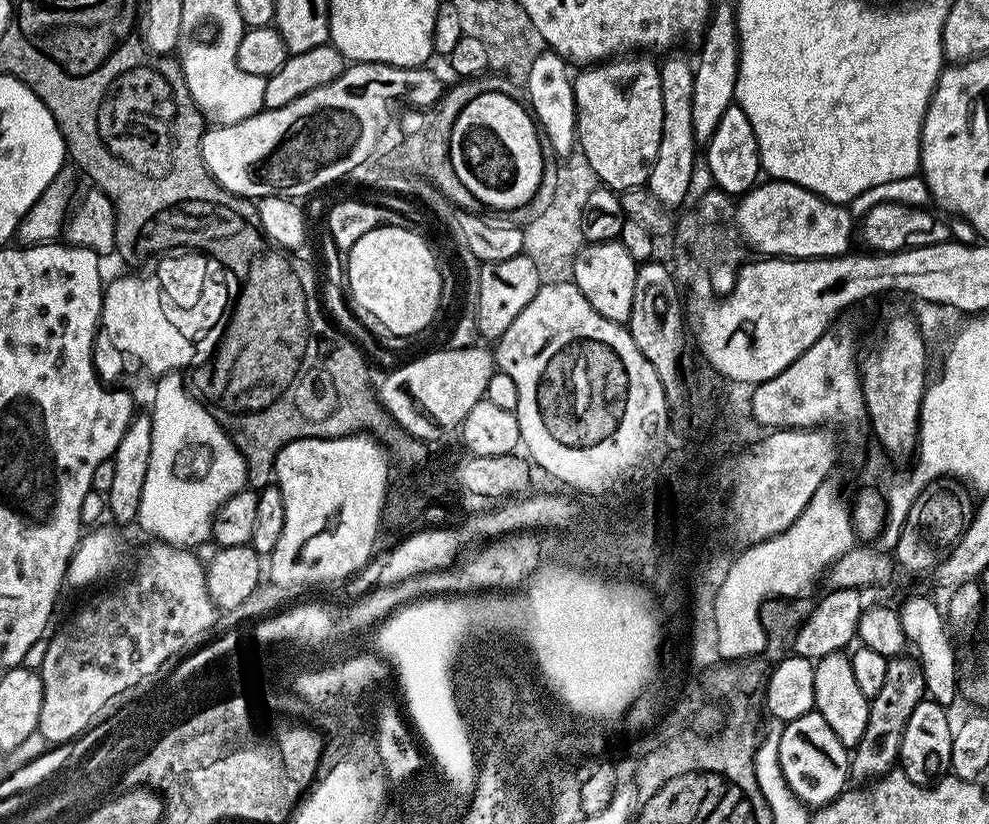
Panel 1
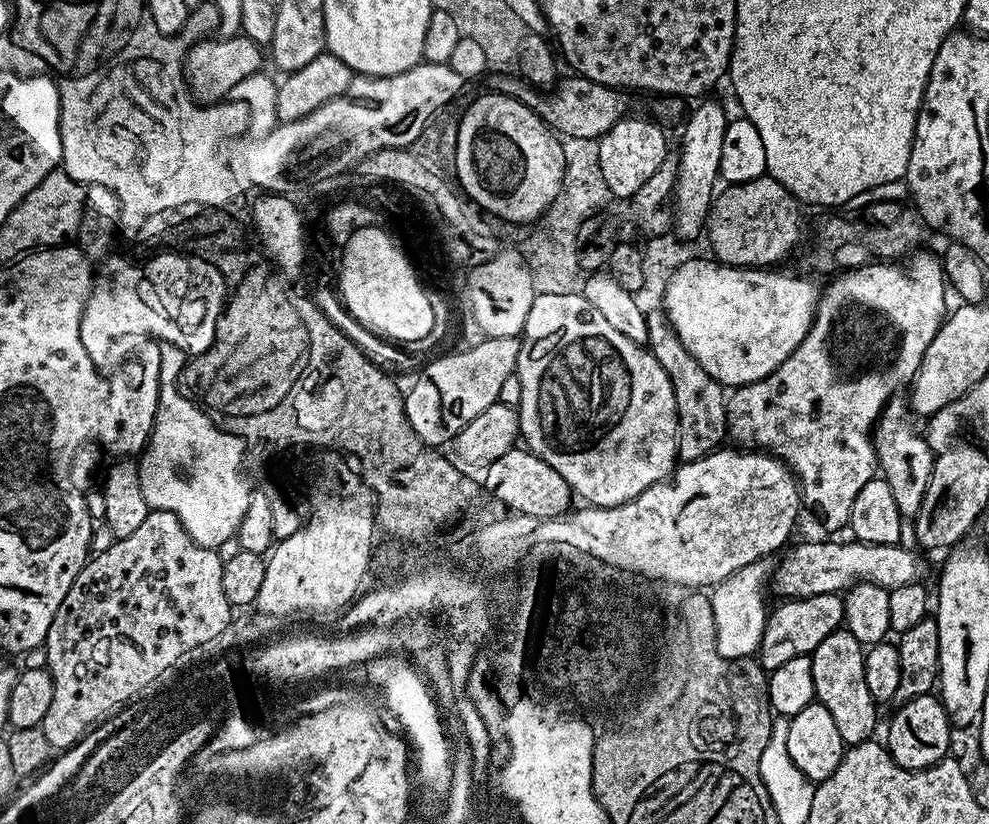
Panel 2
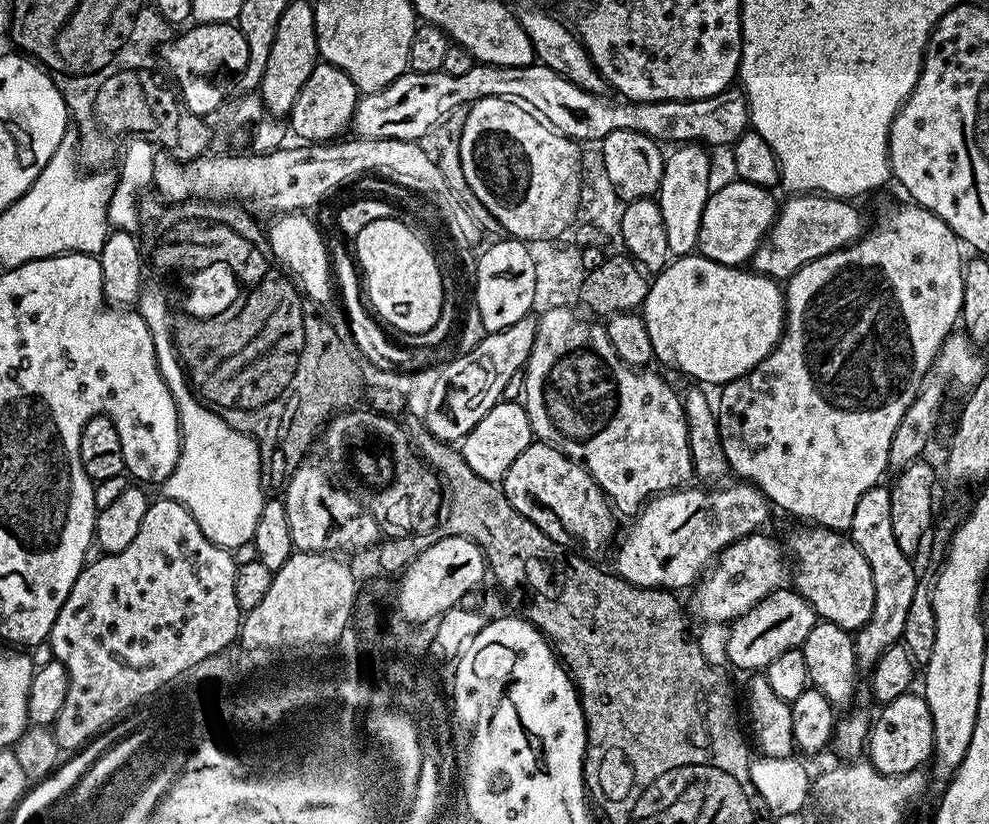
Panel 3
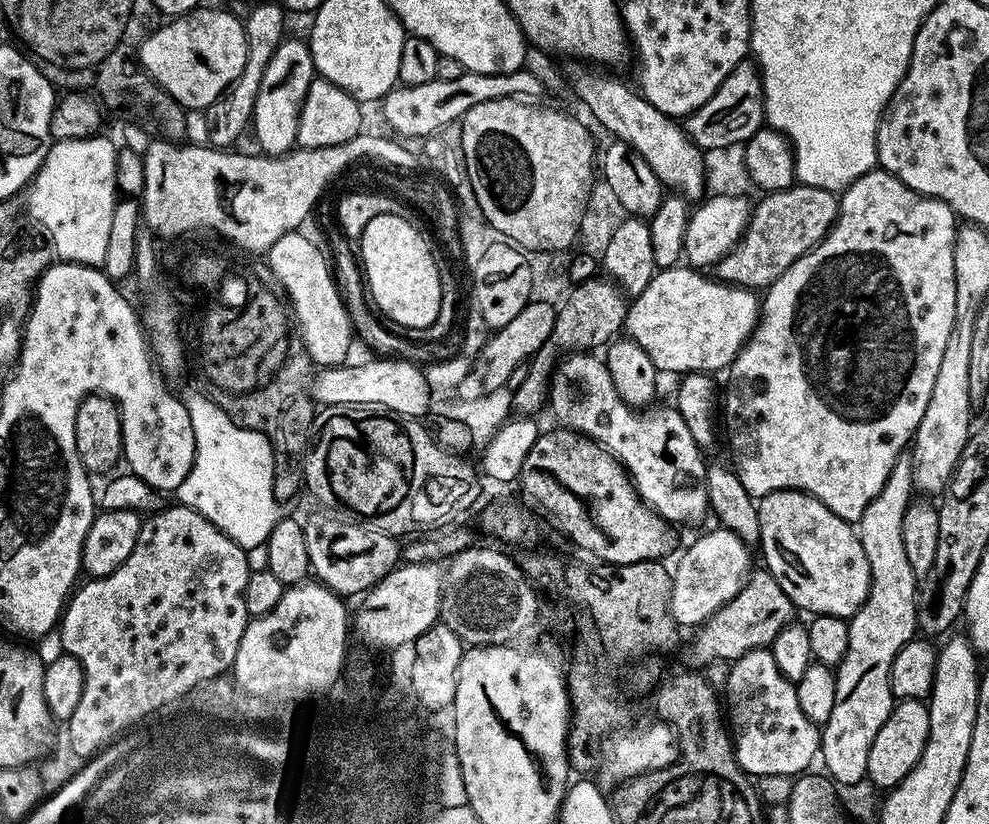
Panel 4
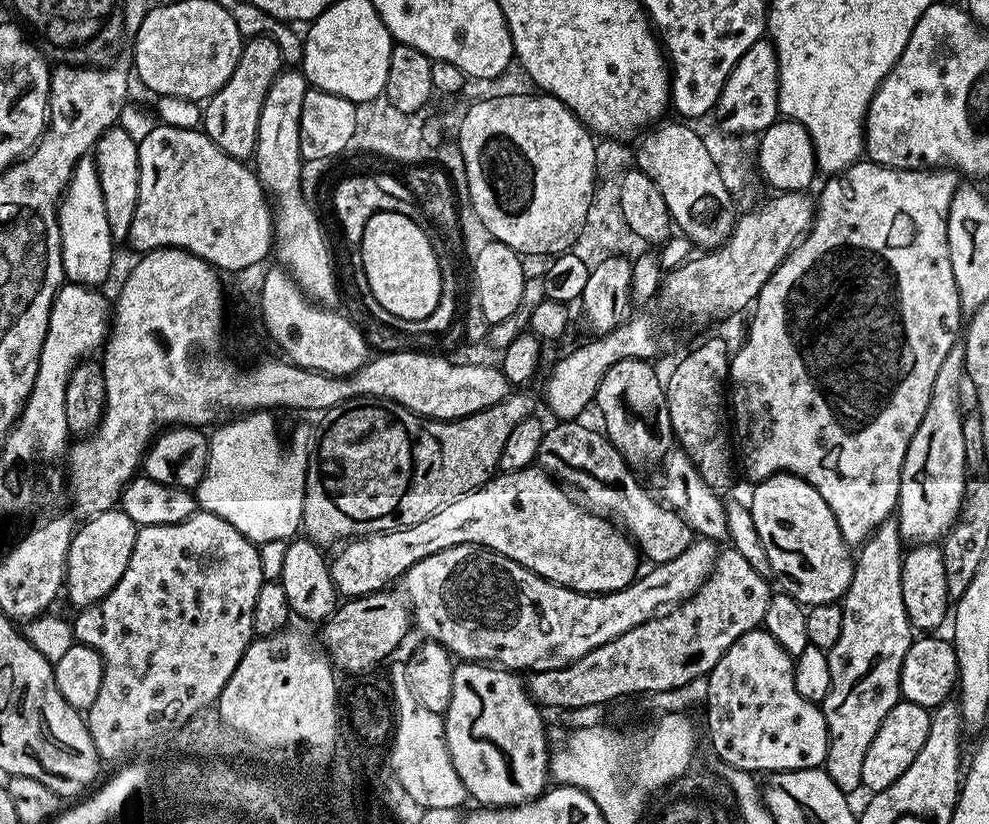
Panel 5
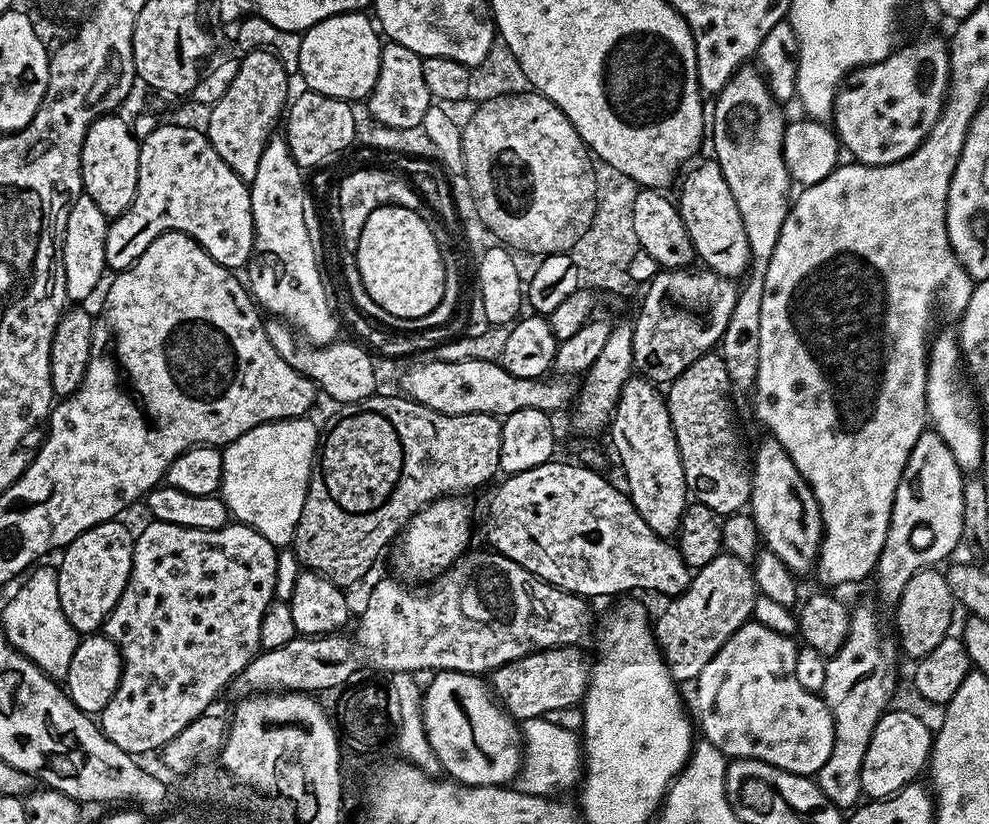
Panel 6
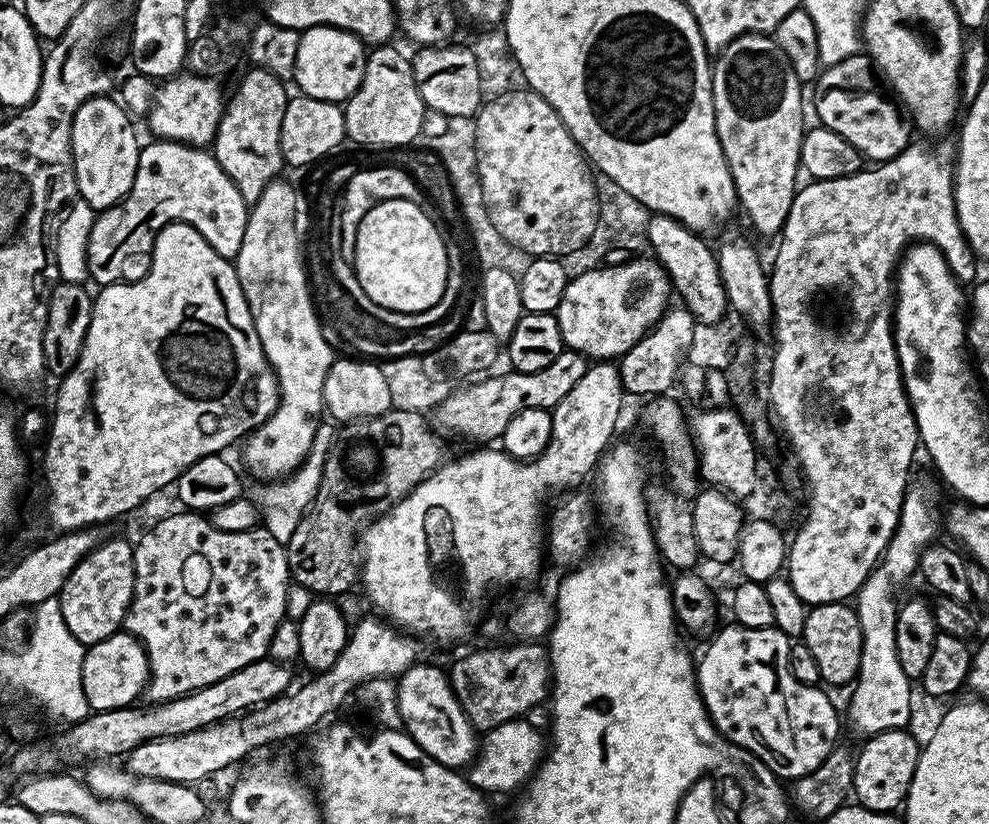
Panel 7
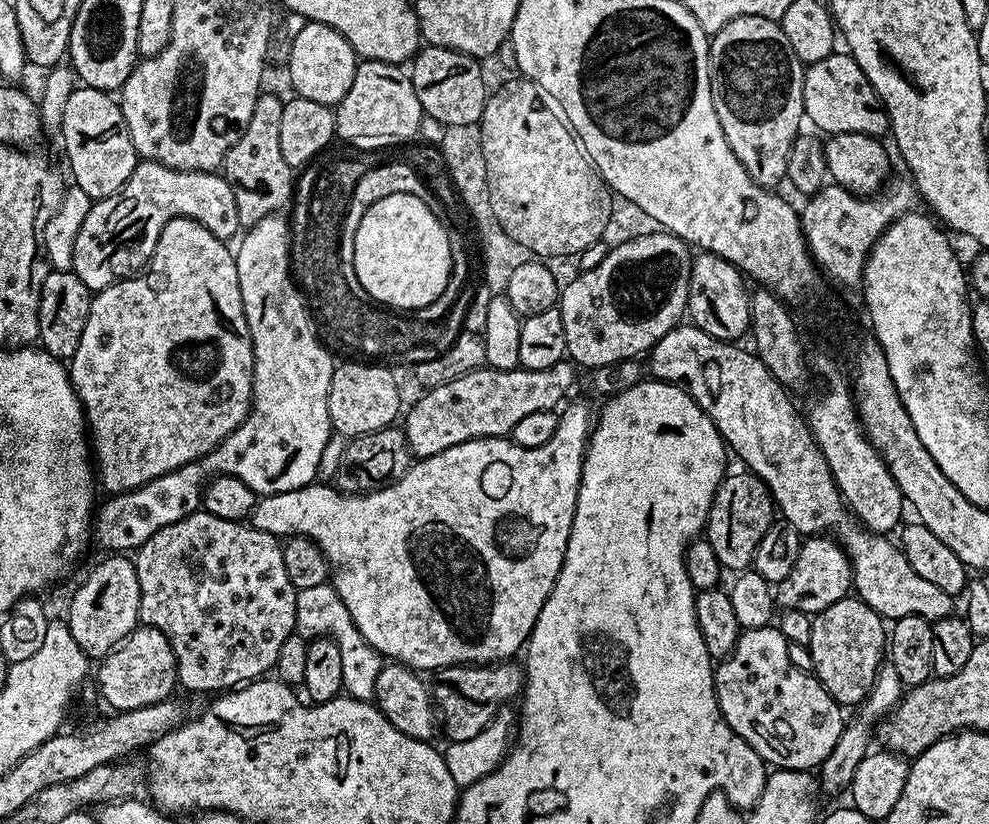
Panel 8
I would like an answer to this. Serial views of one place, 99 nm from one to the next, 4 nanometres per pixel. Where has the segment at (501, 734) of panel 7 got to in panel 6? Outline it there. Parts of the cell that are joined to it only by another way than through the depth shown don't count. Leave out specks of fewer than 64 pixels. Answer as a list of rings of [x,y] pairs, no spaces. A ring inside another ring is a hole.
[[[539,716],[523,721],[522,759],[520,773],[516,775],[514,786],[519,792],[535,796],[555,797],[564,794],[567,788],[575,789],[582,776],[582,740],[568,728],[555,724],[555,719]]]

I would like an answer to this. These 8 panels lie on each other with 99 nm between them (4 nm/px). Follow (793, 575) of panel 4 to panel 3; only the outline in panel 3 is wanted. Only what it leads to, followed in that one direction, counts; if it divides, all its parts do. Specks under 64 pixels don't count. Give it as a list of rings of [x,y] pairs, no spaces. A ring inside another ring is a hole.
[[[819,526],[800,527],[804,528],[798,529],[788,540],[792,556],[797,560],[796,568],[794,564],[795,591],[809,600],[820,620],[829,620],[834,626],[842,626],[853,634],[859,632],[866,622],[870,622],[870,614],[874,610],[874,574],[870,562],[866,562],[862,550],[852,541],[851,535]]]

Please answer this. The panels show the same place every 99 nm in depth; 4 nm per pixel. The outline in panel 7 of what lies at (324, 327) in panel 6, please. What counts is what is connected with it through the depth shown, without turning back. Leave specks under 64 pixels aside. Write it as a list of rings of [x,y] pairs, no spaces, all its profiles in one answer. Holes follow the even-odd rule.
[[[284,178],[273,180],[270,186],[266,186],[266,190],[262,190],[262,198],[258,198],[258,202],[249,207],[246,234],[242,234],[242,250],[238,250],[234,263],[242,294],[246,294],[250,314],[254,318],[254,326],[262,342],[262,350],[280,387],[280,404],[274,410],[274,414],[270,414],[270,418],[266,418],[262,426],[248,433],[242,444],[245,466],[250,471],[257,472],[262,478],[261,481],[268,482],[295,472],[308,457],[316,433],[321,427],[320,412],[322,416],[325,411],[324,383],[334,359],[332,348],[324,337],[325,329],[310,291],[306,256],[302,251],[302,236],[296,233],[296,192]],[[260,444],[264,448],[272,448],[276,456],[293,456],[289,460],[256,460],[256,451],[259,450]]]

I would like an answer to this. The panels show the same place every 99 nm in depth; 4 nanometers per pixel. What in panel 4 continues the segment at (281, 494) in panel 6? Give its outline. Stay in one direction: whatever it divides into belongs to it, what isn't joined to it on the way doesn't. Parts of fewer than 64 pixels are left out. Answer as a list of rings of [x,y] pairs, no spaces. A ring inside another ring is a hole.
[[[200,392],[183,393],[182,399],[190,414],[190,426],[194,426],[194,462],[190,466],[190,474],[186,474],[186,482],[178,489],[179,503],[185,508],[193,508],[202,514],[218,530],[222,530],[232,541],[245,550],[259,544],[268,543],[268,535],[274,530],[276,523],[282,519],[281,501],[274,498],[274,478],[276,477],[277,455],[272,451],[270,442],[261,432],[249,428],[239,428],[217,406],[211,395],[203,396]]]

